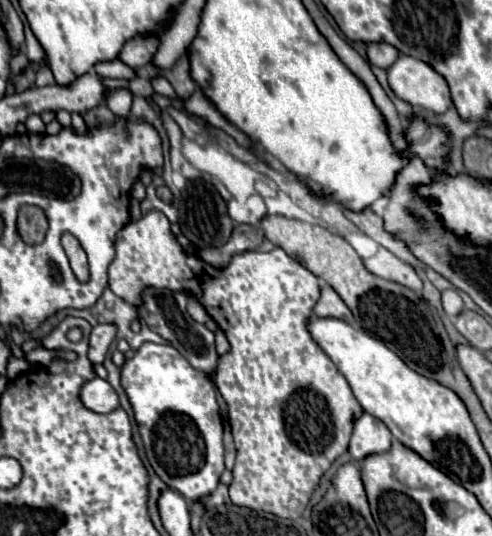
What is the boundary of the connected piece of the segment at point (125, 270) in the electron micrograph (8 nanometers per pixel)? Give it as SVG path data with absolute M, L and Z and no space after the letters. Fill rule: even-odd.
M152 210L140 220L126 224L116 234L116 256L108 266L108 284L116 296L132 306L140 304L140 292L146 286L186 290L194 294L206 312L218 322L232 346L228 354L220 356L216 366L216 384L228 404L236 444L234 478L228 486L230 500L236 506L256 512L270 512L280 518L298 520L310 502L312 492L318 488L322 474L348 450L354 422L362 416L362 406L354 398L346 378L306 332L306 320L312 316L312 308L320 298L320 282L308 268L280 248L274 248L272 252L238 254L226 268L212 268L214 276L208 276L206 272L194 274L194 268L206 266L184 252L170 234L168 218L162 212Z

